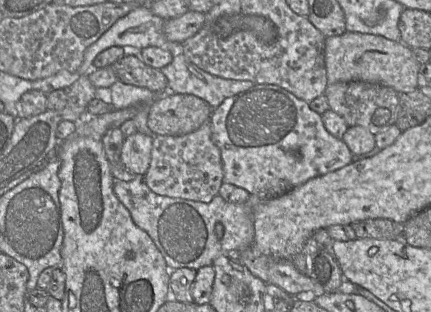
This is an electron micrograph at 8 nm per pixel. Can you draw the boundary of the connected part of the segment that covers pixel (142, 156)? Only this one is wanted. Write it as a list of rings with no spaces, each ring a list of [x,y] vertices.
[[[136,132],[125,138],[121,164],[130,173],[144,176],[150,166],[154,137]]]

